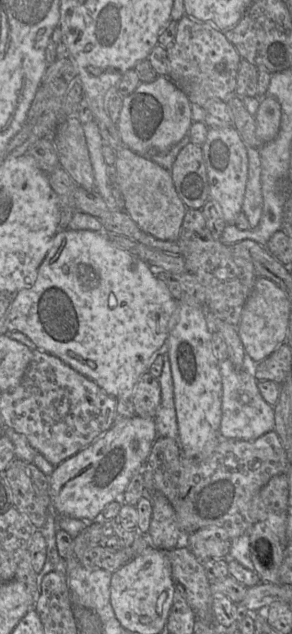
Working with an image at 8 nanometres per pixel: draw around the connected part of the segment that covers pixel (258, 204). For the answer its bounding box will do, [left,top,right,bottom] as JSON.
[242,146,263,229]

